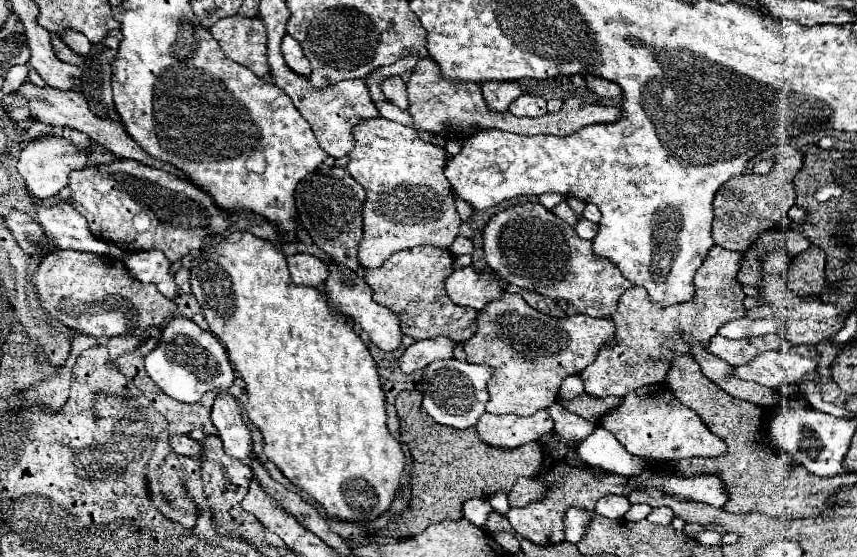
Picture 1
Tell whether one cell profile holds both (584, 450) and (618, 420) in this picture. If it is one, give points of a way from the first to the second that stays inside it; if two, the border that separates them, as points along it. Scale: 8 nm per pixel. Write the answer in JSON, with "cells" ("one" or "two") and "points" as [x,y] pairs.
{"cells":"two","points":[[599,427],[606,427],[608,432],[614,434],[616,440],[630,454],[649,458],[654,462]]}

